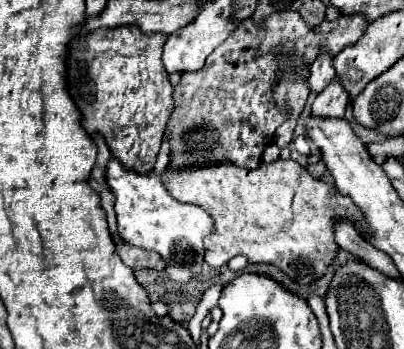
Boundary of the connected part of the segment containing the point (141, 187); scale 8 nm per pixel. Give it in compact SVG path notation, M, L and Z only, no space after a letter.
M111 158L107 166L107 184L117 198L115 212L119 234L127 244L157 252L167 264L169 278L181 286L187 286L191 278L201 274L205 256L203 238L215 232L215 222L207 210L191 204L181 204L167 192L161 176L155 172L143 176L125 170L117 158Z

